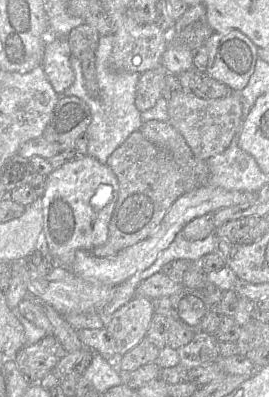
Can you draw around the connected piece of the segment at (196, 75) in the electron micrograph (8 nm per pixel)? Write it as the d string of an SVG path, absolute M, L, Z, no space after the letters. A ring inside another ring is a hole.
M196 68L186 70L177 76L183 91L204 99L223 98L234 91L227 85Z

